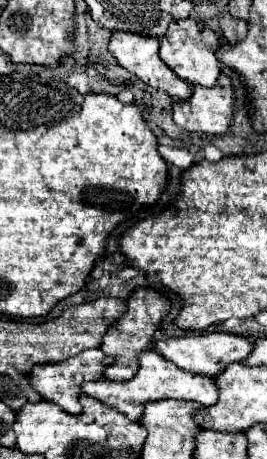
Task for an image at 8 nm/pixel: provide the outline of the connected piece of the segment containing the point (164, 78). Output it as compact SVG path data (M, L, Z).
M112 32L110 44L108 44L108 52L118 60L118 64L136 74L142 82L146 82L148 86L156 88L156 90L164 90L168 96L178 98L178 100L188 100L192 94L192 86L180 78L176 78L176 74L172 74L172 70L168 70L168 66L160 60L158 56L158 38L144 38L142 34L120 34L120 32Z

